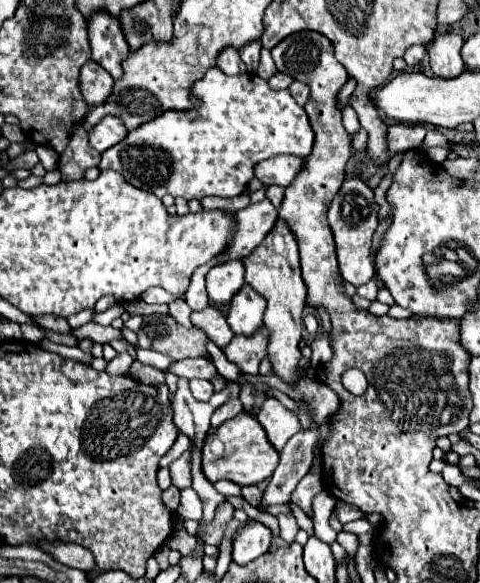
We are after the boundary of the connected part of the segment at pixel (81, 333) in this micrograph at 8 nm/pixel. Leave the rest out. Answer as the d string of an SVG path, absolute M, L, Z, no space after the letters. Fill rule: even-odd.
M88 322L80 328L72 328L70 334L76 336L78 340L92 340L92 342L100 342L100 344L120 338L120 330L114 330L112 326L102 326L98 322Z

